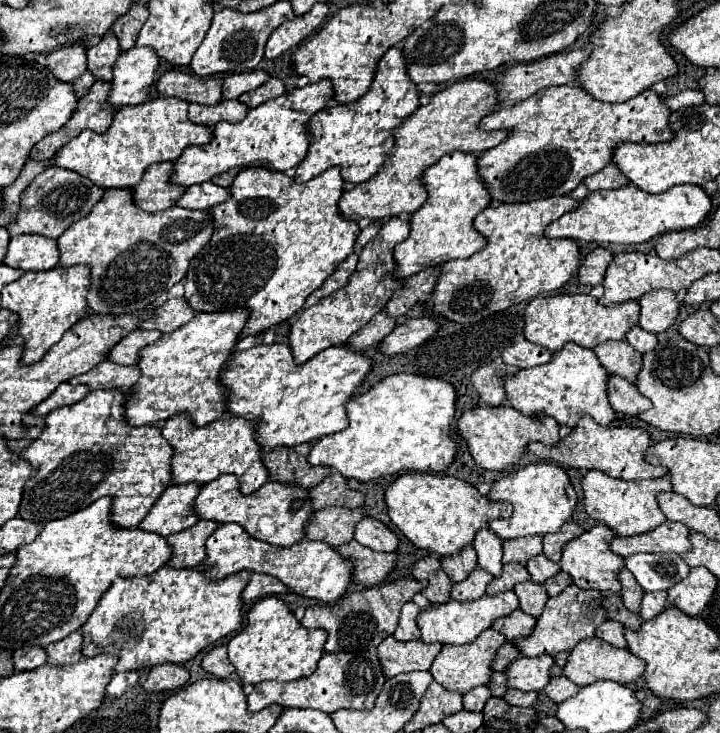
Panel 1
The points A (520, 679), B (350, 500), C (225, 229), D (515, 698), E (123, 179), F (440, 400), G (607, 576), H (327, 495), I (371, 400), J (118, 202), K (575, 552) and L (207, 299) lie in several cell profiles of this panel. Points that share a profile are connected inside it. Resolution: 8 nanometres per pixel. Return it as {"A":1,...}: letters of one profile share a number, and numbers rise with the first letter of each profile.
{"A":1,"B":2,"C":3,"D":4,"E":5,"F":6,"G":7,"H":2,"I":6,"J":8,"K":7,"L":3}

